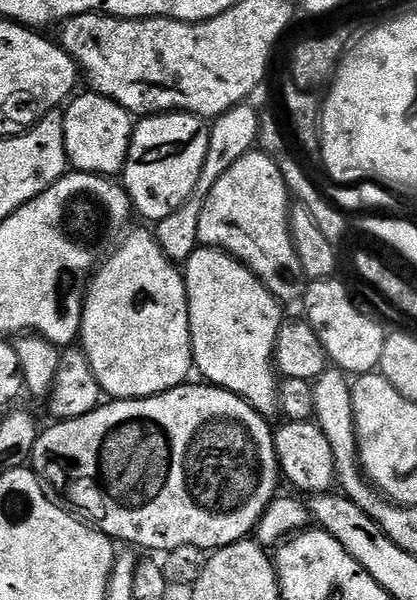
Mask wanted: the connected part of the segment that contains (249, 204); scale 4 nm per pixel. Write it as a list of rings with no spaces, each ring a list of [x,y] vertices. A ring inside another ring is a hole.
[[[263,152],[245,154],[220,180],[216,180],[216,188],[208,192],[208,200],[204,204],[204,212],[200,212],[200,232],[198,241],[204,246],[216,246],[239,258],[264,285],[274,293],[275,298],[289,304],[303,297],[304,275],[298,258],[294,254],[294,244],[290,241],[288,229],[288,191],[284,176],[277,164]]]

